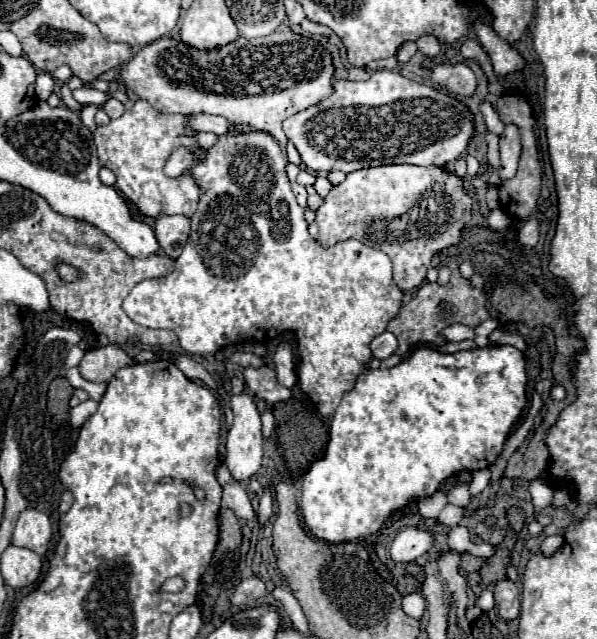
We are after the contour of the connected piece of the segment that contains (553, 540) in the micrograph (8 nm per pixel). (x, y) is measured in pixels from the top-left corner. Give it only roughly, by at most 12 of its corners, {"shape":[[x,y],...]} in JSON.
{"shape":[[549,535],[541,541],[545,557],[555,555],[563,545],[563,535]]}

